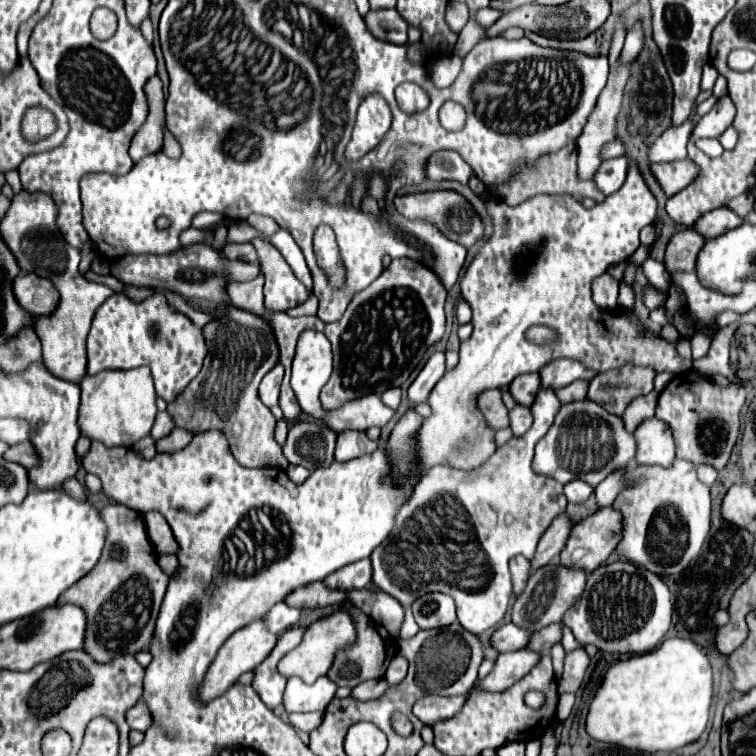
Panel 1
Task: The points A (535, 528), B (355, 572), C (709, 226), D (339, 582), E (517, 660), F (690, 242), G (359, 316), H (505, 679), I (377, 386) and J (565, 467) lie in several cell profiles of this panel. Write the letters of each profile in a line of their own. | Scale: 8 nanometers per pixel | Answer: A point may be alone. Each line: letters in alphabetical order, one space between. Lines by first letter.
A
B D
C
E H
F
G I
J

